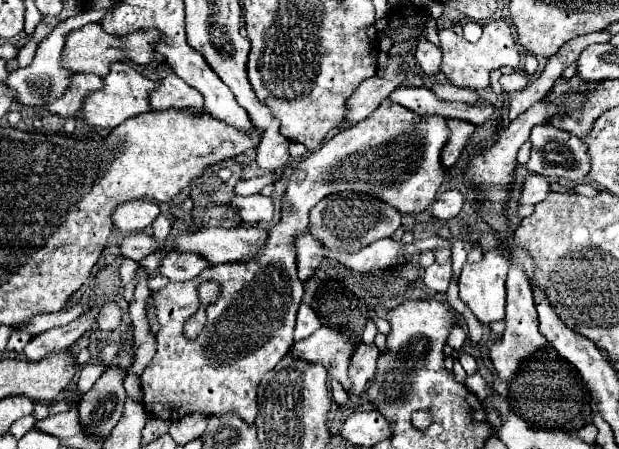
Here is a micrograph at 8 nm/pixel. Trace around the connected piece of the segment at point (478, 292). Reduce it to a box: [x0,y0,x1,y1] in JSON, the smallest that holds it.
[460,248,508,324]

